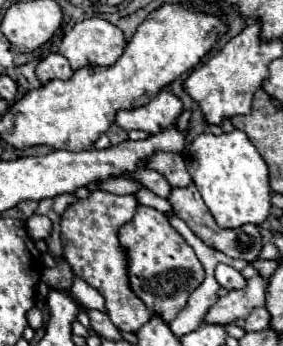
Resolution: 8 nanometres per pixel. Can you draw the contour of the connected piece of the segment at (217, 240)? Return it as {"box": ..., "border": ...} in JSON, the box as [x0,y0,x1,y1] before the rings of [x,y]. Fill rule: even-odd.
{"box":[168,184,262,262],"border":[[[190,184],[190,186],[186,186],[186,188],[174,188],[174,190],[170,192],[170,196],[168,196],[168,202],[172,204],[174,214],[180,216],[180,218],[190,226],[190,230],[192,230],[206,246],[210,246],[210,248],[214,248],[214,250],[220,250],[220,252],[224,252],[224,254],[230,256],[230,258],[242,258],[242,260],[246,260],[246,262],[252,262],[252,260],[258,258],[258,254],[260,254],[260,250],[262,250],[262,238],[260,238],[258,228],[256,228],[254,224],[244,224],[244,226],[234,228],[234,230],[218,228],[218,224],[214,222],[212,214],[208,212],[208,208],[206,208],[206,204],[204,204],[204,200],[202,200],[202,196],[200,196],[200,192],[196,190],[194,184]]]}

